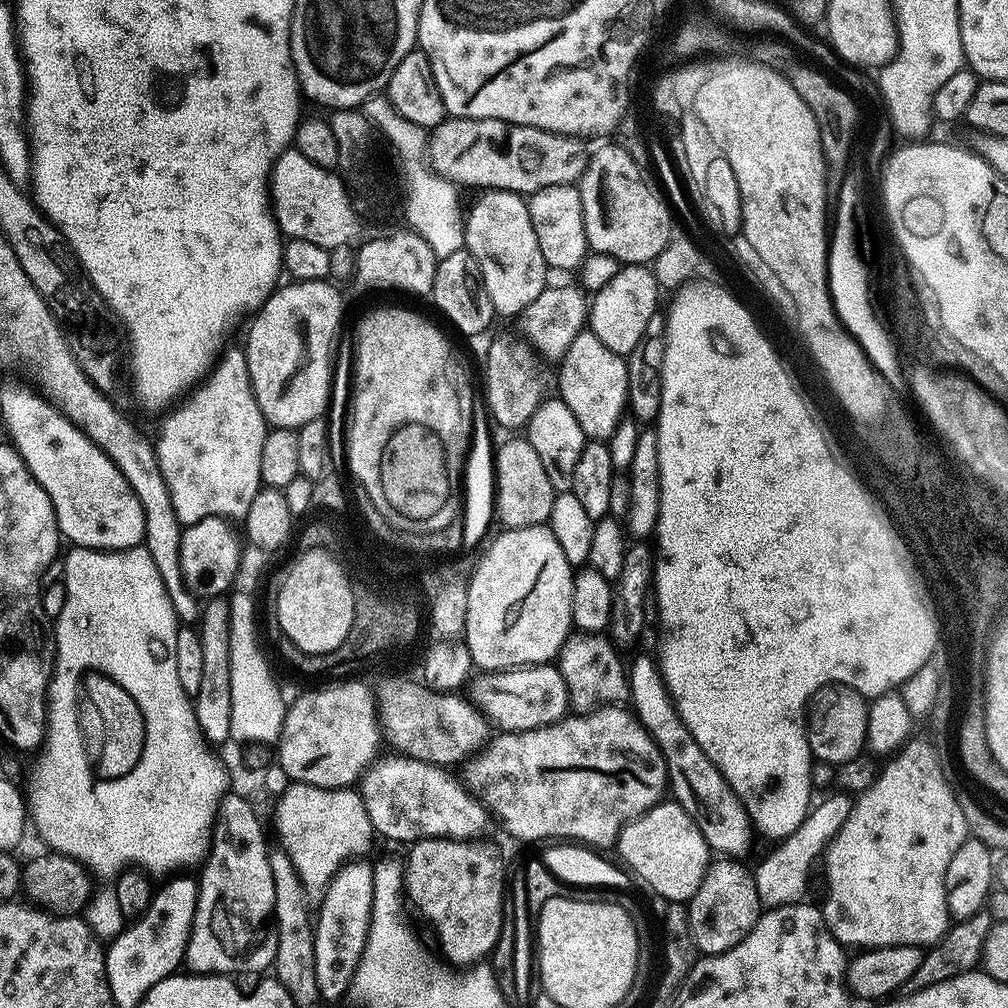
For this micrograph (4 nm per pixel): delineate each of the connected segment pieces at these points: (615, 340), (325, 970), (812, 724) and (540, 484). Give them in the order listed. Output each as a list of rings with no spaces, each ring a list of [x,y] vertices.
[[[629,265],[621,267],[619,274],[610,278],[606,286],[598,290],[591,305],[590,331],[593,332],[614,354],[625,358],[645,343],[648,323],[656,312],[662,289],[657,284],[653,269],[648,266]]]
[[[349,862],[337,872],[314,920],[314,978],[318,982],[320,999],[324,1002],[349,995],[364,947],[368,945],[368,927],[372,925],[374,902],[374,868],[371,863],[364,863],[368,862]]]
[[[825,684],[812,695],[806,709],[806,735],[809,753],[819,763],[839,766],[857,759],[865,749],[868,730],[868,709],[865,697],[846,684]]]
[[[527,439],[508,440],[501,448],[499,445],[495,449],[495,515],[499,522],[504,523],[505,529],[547,525],[557,495],[550,478],[546,478],[546,469],[542,467],[542,458],[538,458],[538,450],[534,450]]]

